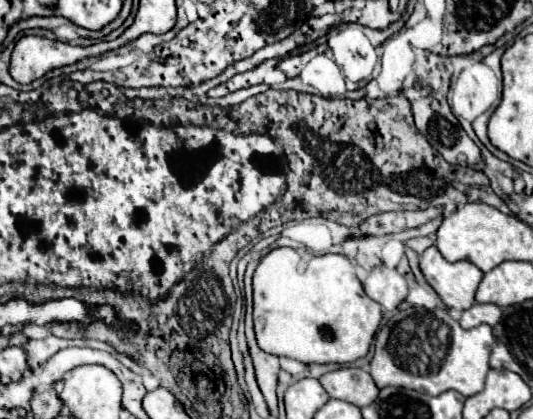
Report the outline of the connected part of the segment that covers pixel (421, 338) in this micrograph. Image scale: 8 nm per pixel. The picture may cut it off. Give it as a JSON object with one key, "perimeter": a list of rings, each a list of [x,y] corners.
{"perimeter":[[[409,308],[395,312],[375,336],[375,356],[371,360],[371,378],[377,388],[401,386],[429,396],[457,390],[465,398],[483,390],[489,372],[489,354],[495,344],[491,326],[481,324],[463,330],[445,308],[425,310]]]}

